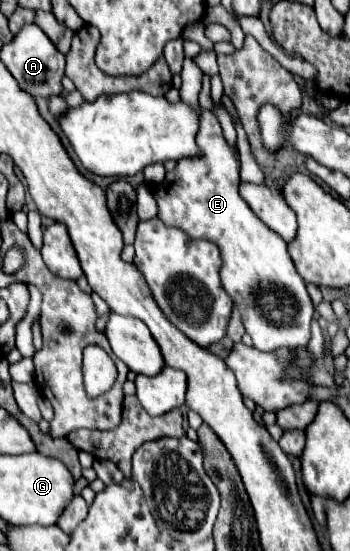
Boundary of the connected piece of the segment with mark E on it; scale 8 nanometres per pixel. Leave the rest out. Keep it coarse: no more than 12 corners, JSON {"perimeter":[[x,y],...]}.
{"perimeter":[[202,113],[158,217],[220,247],[256,349],[306,347],[314,305],[284,239],[238,195],[240,161]]}

